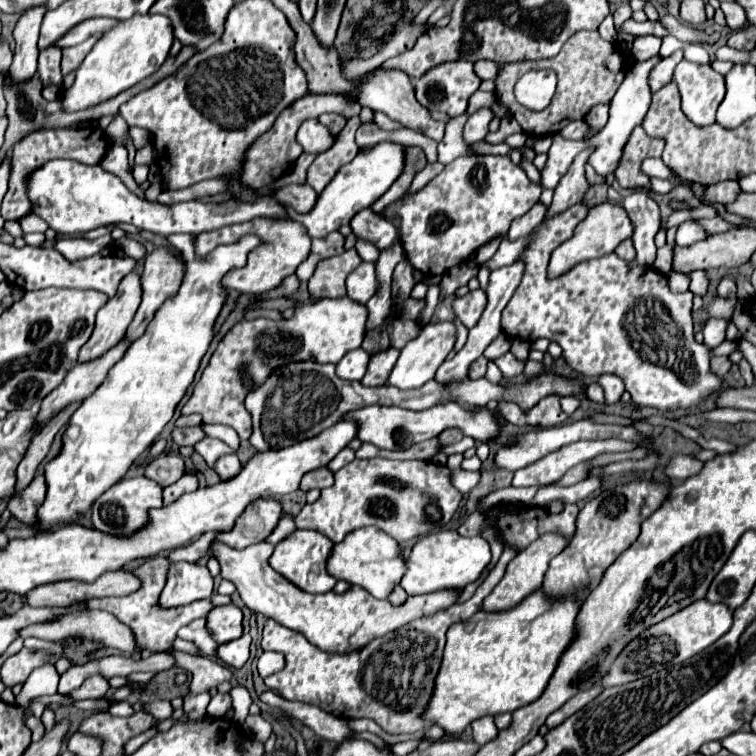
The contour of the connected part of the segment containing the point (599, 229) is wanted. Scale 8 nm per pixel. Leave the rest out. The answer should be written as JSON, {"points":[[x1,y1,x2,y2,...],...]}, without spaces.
{"points":[[604,202,598,204,594,208,588,210,586,218,582,220,582,224,578,224,578,228,574,230,574,236,566,242,562,242,550,258,548,264,548,276,550,278,558,278,562,274,566,274,566,270,574,268,578,262,586,262,590,258,598,258,598,256,606,256,612,254,614,248,632,234,632,222,626,214,626,210,620,204,612,204,612,202]]}

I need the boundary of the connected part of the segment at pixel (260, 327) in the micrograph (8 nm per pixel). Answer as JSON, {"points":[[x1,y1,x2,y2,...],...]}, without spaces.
{"points":[[348,296,342,298,322,298,314,304,306,304,296,308,296,314,290,320,242,320,234,324,226,336,218,342,208,366,202,372,202,378,192,390,190,400,184,404,182,414,202,414,202,420,208,424,226,424,232,426,240,440,248,440,252,434,250,412,244,408,244,396,248,388,242,384,238,366,250,364,250,372,254,376,254,384,266,380,266,376,288,362,294,360,316,360,316,362,332,362,338,364,340,358,354,348,360,348,366,336,366,320,368,310,364,304,356,304]]}

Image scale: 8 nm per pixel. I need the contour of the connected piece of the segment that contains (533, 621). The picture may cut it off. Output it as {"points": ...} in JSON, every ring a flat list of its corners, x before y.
{"points":[[542,588,530,594,522,604,506,612,476,612,472,620,452,624,448,630,448,640,444,648,444,660,440,664,434,692,426,712,422,714,424,720,438,724,446,734,456,736,462,734,464,728,482,716,498,716,506,712,514,712,520,706,534,702,546,688,558,658,568,648,574,638,574,618,580,610,580,604,574,600,566,602,550,602]]}

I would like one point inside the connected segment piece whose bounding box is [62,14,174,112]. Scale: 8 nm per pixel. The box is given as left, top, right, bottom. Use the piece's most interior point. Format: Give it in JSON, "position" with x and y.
{"position":[134,49]}

